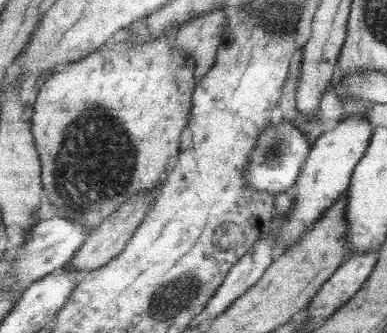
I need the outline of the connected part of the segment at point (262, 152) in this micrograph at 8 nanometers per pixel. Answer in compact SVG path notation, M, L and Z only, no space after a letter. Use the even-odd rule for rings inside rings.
M280 119L279 123L268 123L255 140L251 153L247 156L246 167L244 167L246 186L258 192L273 195L289 189L296 180L309 150L307 140L294 124L286 119Z

